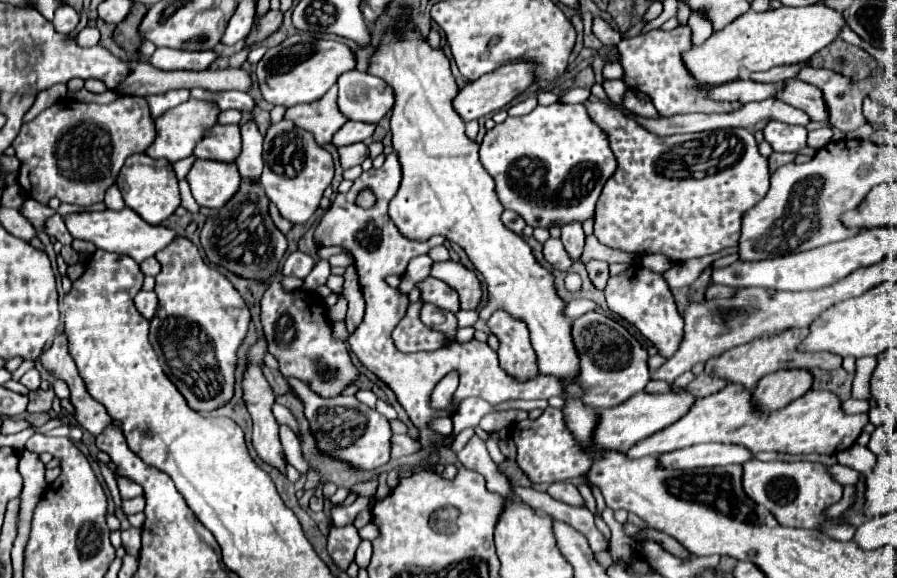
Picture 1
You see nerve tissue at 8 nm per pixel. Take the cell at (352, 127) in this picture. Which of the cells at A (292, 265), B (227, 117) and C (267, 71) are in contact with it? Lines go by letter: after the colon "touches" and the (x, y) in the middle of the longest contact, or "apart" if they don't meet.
A: apart
B: apart
C: apart

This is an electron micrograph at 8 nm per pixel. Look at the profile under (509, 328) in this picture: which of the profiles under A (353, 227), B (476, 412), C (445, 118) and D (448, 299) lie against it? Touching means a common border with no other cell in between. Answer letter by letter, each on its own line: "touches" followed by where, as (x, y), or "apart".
A: touches (511, 373)
B: apart
C: touches (527, 328)
D: apart

